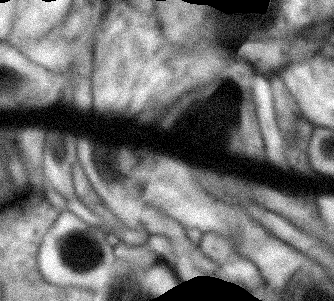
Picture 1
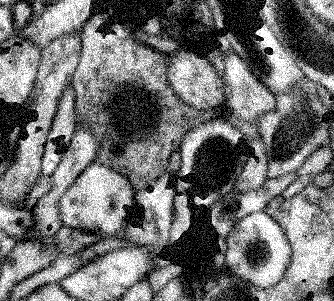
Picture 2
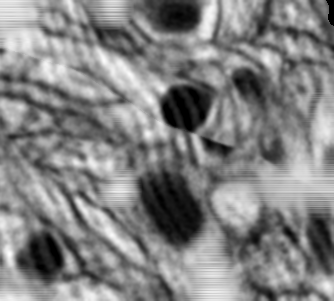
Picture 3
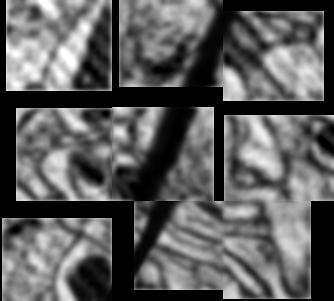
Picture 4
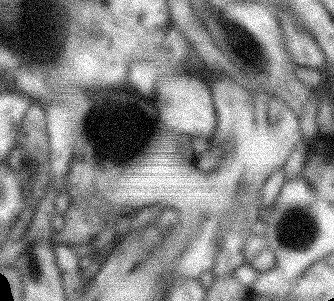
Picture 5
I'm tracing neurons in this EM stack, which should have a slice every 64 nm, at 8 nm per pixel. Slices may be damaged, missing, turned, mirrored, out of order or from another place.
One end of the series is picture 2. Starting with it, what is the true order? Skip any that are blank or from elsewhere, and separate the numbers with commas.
2, 3, 4, 1, 5

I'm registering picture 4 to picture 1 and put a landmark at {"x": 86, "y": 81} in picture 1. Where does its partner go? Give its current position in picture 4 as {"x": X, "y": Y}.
{"x": 123, "y": 25}

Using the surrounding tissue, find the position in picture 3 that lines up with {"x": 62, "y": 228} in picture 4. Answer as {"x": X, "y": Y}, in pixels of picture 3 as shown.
{"x": 233, "y": 33}

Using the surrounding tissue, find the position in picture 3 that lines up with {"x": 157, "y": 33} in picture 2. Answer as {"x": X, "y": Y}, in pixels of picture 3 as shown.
{"x": 241, "y": 261}

